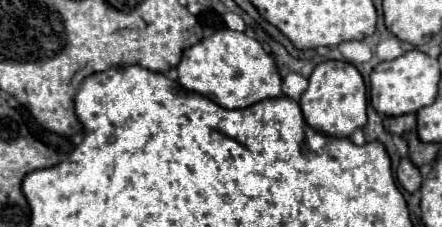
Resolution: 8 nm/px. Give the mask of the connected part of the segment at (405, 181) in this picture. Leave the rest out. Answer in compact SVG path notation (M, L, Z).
M409 157L401 159L401 163L399 163L399 167L397 167L397 181L409 193L415 193L421 187L419 169L409 161Z

